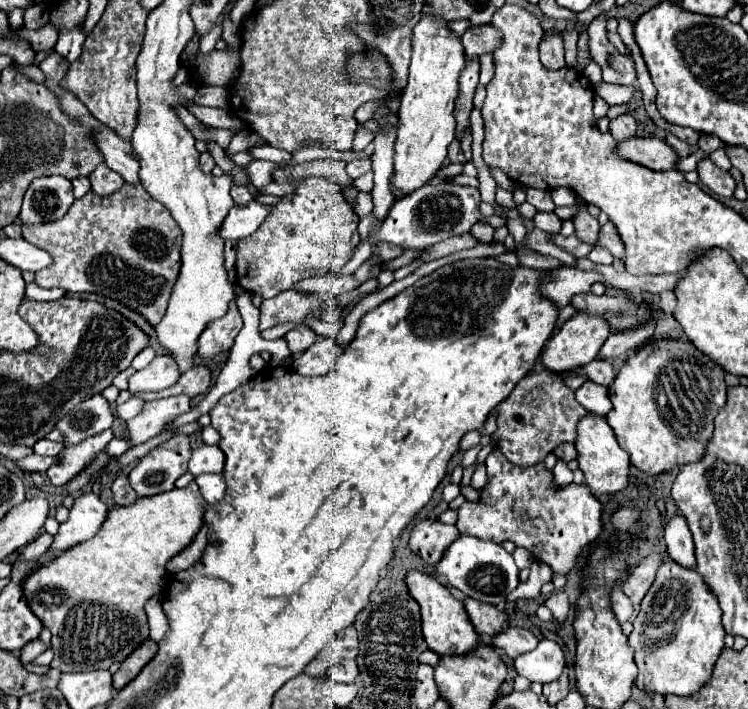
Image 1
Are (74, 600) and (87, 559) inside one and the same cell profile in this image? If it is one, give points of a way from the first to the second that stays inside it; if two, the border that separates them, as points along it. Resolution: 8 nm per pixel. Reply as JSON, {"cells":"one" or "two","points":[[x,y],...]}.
{"cells":"one","points":[[84,580]]}

